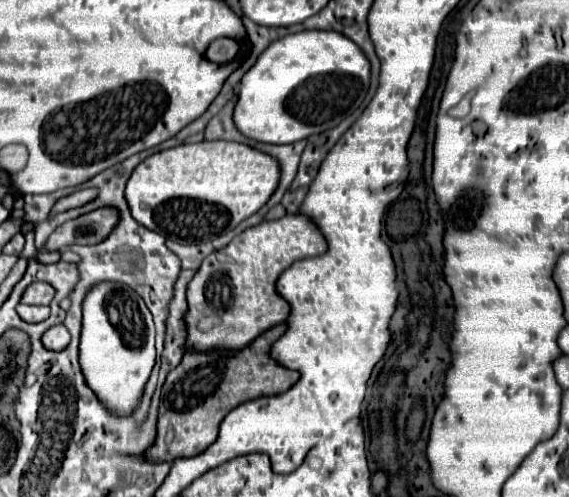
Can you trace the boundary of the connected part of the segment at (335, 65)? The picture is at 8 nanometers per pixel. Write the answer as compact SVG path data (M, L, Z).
M300 31L268 45L244 73L232 119L248 139L288 145L334 129L360 107L368 87L370 65L354 41L336 31Z

